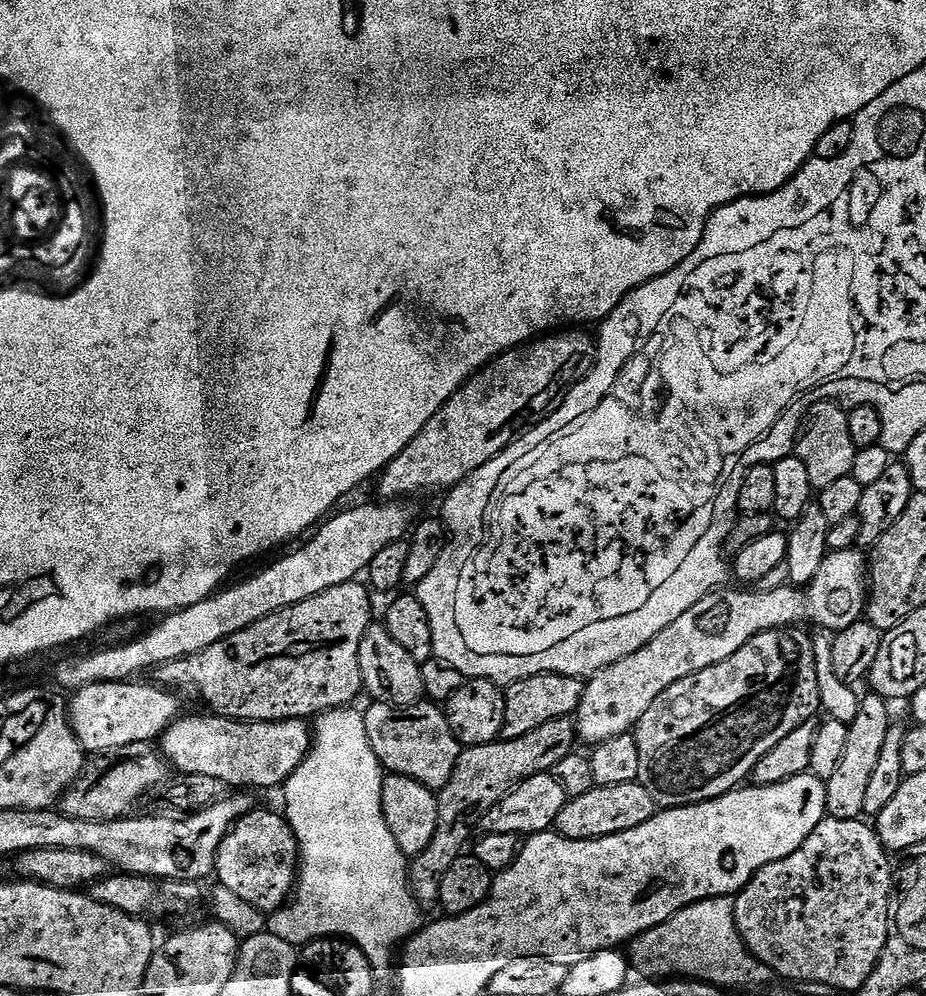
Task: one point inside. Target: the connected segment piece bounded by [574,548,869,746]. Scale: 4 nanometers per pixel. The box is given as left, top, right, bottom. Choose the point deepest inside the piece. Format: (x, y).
(614, 699)

